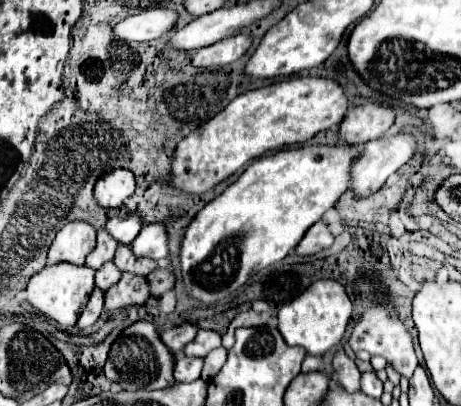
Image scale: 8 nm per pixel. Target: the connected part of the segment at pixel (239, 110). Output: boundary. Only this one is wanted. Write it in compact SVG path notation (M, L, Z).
M292 76L234 98L220 114L192 130L176 148L172 160L172 186L202 194L232 176L246 162L286 146L308 142L320 130L338 126L348 110L342 86L332 78Z

